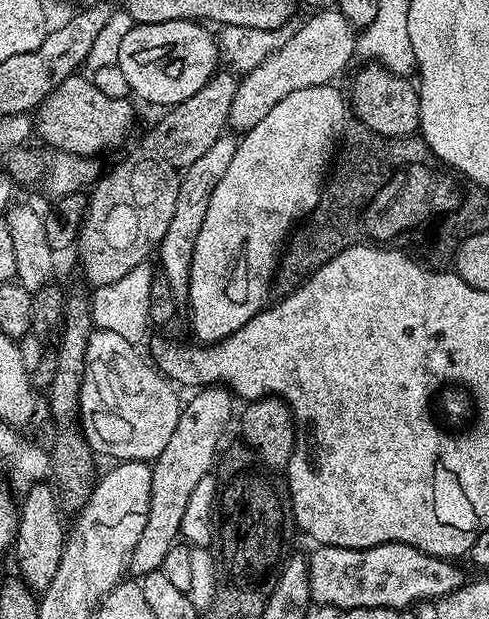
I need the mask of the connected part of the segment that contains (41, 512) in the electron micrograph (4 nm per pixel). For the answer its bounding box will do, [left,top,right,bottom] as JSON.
[17,483,67,595]

